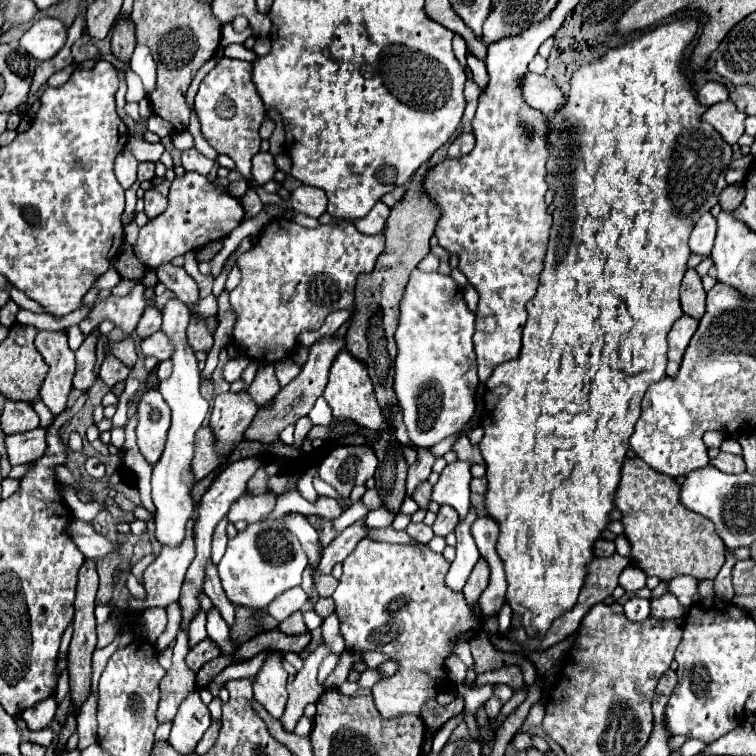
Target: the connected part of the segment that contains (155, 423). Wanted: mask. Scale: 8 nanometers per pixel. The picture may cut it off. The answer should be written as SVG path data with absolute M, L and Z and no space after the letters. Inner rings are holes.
M147 390L137 408L137 446L149 464L155 464L163 452L171 410L157 390Z

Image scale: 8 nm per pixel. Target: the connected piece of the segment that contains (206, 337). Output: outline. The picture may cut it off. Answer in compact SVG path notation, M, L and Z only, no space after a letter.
M191 318L191 326L189 326L189 344L193 346L193 350L211 350L213 346L213 336L205 330L203 324L195 322L195 318Z

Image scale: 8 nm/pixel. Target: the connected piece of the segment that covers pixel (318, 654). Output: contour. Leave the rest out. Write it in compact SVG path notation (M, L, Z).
M327 644L320 645L313 654L307 656L307 660L305 660L303 668L297 672L295 680L287 684L289 700L287 700L285 714L281 718L281 724L287 732L293 732L297 720L303 716L303 708L311 702L317 702L319 696L325 692L325 688L317 680L317 666L330 652Z

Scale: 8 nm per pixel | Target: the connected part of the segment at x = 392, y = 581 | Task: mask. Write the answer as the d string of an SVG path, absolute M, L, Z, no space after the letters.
M363 538L357 544L355 552L351 552L343 562L343 576L339 578L339 586L333 592L333 600L347 650L383 652L397 664L397 672L393 676L385 678L383 682L371 688L375 708L385 720L397 718L401 714L421 716L421 706L427 700L435 698L441 690L449 688L445 660L453 656L453 650L459 642L471 640L481 628L481 606L469 606L463 592L451 592L447 588L447 568L449 562L443 558L443 554L433 552L427 544L387 544L373 542L369 538Z

